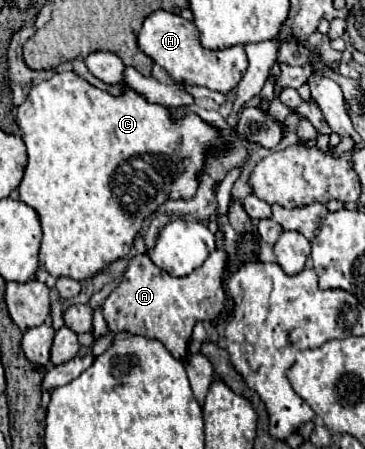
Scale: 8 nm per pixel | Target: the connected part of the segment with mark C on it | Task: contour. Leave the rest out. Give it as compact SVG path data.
M71 70L59 72L53 78L31 86L31 92L27 94L25 102L17 108L17 124L23 132L23 142L25 142L27 154L29 154L29 164L25 168L25 176L17 188L17 194L19 194L19 202L31 206L41 220L43 242L41 242L41 250L39 250L39 260L51 276L55 276L55 278L69 276L73 280L93 278L105 266L127 256L145 218L149 218L149 214L155 214L157 208L163 204L163 194L167 194L167 200L179 200L179 198L187 200L187 196L195 196L195 188L199 186L199 172L203 172L203 156L207 156L207 148L211 148L211 144L215 144L215 140L219 140L219 130L215 126L207 124L205 120L201 120L199 116L195 116L193 112L187 112L179 120L173 120L169 108L165 108L161 104L151 104L147 98L143 98L133 88L125 88L125 92L121 96L113 96L107 90L99 90L99 88L91 86L89 82L85 82Z

